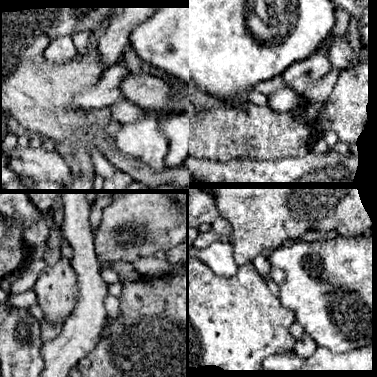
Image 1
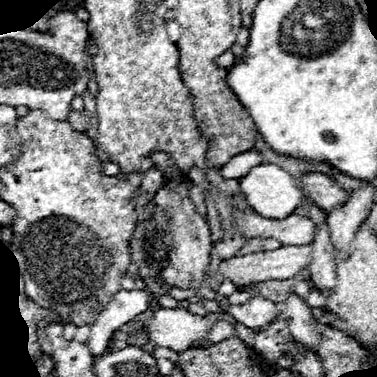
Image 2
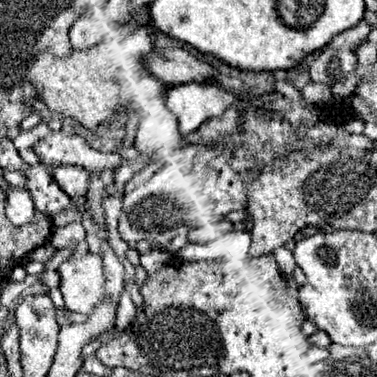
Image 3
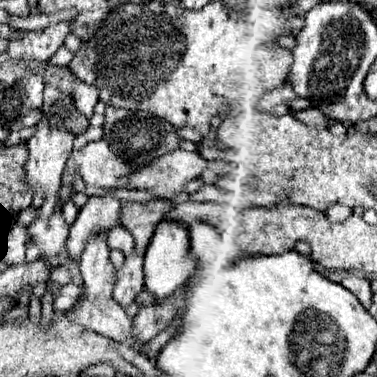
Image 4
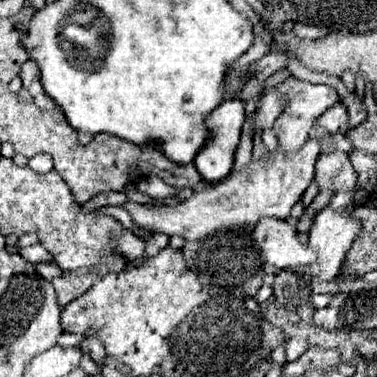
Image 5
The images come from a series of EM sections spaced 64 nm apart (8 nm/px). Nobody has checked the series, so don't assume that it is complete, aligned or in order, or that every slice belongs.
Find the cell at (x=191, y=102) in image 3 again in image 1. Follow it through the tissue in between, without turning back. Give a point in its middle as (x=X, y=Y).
(x=182, y=129)

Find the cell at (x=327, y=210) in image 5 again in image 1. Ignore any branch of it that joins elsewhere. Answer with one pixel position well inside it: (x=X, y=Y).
(x=56, y=289)

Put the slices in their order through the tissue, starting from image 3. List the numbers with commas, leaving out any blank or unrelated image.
3, 1, 2, 4, 5

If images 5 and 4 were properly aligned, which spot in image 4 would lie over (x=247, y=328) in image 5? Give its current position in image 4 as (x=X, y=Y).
(x=105, y=73)

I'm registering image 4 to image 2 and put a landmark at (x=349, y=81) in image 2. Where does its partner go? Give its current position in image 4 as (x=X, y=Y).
(x=261, y=373)

